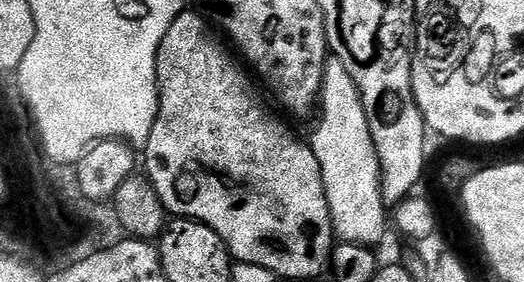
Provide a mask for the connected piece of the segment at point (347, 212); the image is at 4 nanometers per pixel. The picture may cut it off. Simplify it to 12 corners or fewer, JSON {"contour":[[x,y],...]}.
{"contour":[[324,68],[310,146],[335,238],[384,235],[380,162],[358,89]]}

